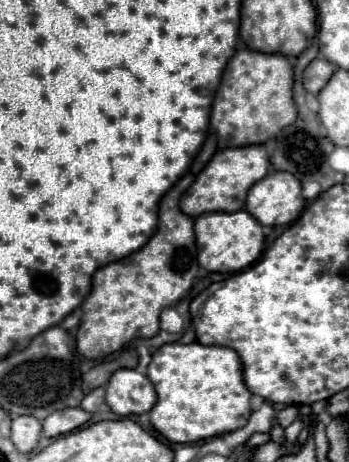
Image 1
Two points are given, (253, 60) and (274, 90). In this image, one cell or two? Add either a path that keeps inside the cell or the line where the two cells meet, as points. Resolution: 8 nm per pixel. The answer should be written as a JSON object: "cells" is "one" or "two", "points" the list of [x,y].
{"cells":"one","points":[[276,68]]}

